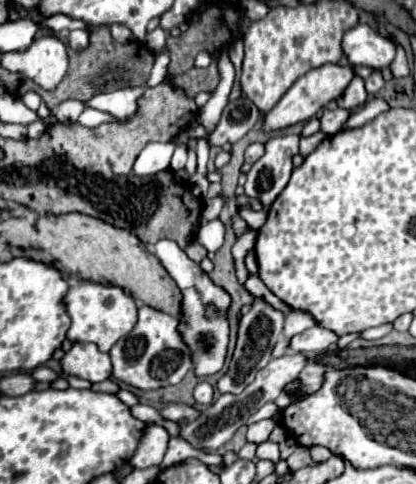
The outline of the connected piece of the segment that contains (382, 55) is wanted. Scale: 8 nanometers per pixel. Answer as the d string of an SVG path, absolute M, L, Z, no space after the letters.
M358 24L346 30L342 50L352 66L378 69L386 81L393 79L389 67L396 54L396 42L380 36L368 24Z

